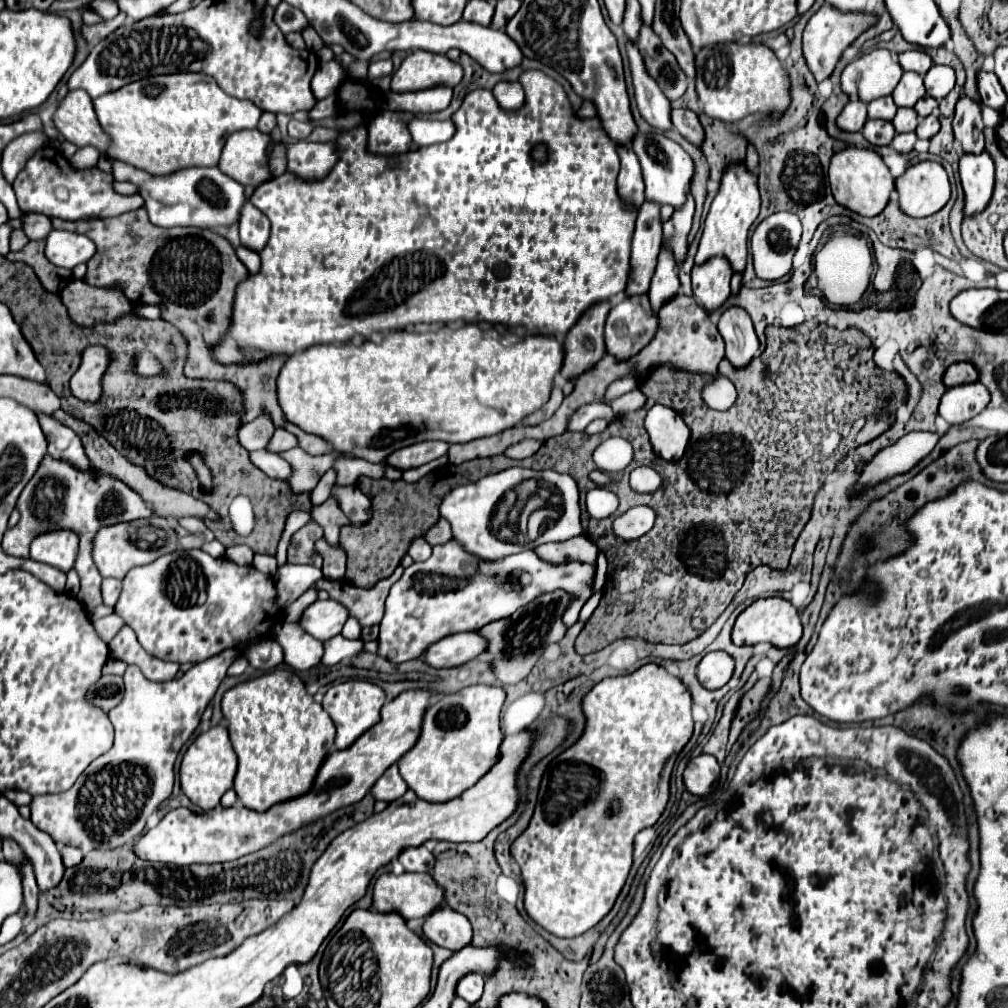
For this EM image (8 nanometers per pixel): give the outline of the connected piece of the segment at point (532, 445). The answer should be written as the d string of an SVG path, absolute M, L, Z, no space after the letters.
M525 439L525 441L517 443L515 447L509 447L509 449L505 451L505 455L511 457L511 459L525 459L525 457L535 455L539 447L541 447L539 441L535 441L535 439Z

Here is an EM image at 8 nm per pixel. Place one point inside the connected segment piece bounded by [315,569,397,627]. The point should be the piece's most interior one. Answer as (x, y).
(366, 605)

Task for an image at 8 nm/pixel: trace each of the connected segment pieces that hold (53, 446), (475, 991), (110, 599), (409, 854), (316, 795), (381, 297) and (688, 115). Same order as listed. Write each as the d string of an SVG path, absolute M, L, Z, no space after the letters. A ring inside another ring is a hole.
M39 415L39 423L47 437L51 457L55 457L59 461L67 461L81 471L97 471L91 465L91 461L87 459L79 437L69 427L61 425L59 421L55 421L53 417L47 417L47 415Z
M467 973L457 983L457 995L463 997L467 1003L475 1003L483 993L483 975Z
M113 577L103 579L103 583L101 583L101 595L103 595L103 603L105 605L113 607L115 599L119 597L119 591L121 591L121 581L119 579L113 579Z
M425 845L403 849L399 853L399 861L401 861L403 869L411 871L411 873L427 873L427 871L431 871L431 867L435 863L431 851L427 851Z
M403 691L393 701L381 707L381 721L367 729L351 747L333 751L325 757L311 789L295 799L275 803L267 811L259 813L247 807L223 807L217 805L209 813L193 813L187 807L171 809L157 827L139 839L135 853L147 861L161 861L173 865L193 863L225 863L243 855L255 853L283 835L291 835L299 827L315 823L337 809L361 801L373 783L391 767L409 747L415 745L421 731L421 717L429 705L431 691Z
M527 69L521 73L519 77L519 83L523 85L525 89L525 103L515 109L515 111L505 111L499 107L497 99L493 97L493 93L489 89L475 89L471 91L465 99L463 99L463 105L459 107L457 113L453 113L453 123L455 123L455 135L447 141L447 143L441 143L441 145L429 145L429 147L417 147L417 149L409 149L407 153L401 153L401 155L375 155L367 149L367 137L369 137L369 131L367 131L367 125L361 123L353 129L343 129L339 131L339 137L337 137L337 151L339 151L339 157L337 157L337 163L335 167L331 169L331 173L323 179L323 181L304 181L295 177L292 173L285 172L281 176L273 177L269 179L267 183L259 185L253 195L249 197L249 201L267 215L267 219L271 221L271 237L269 237L269 243L265 247L261 255L261 271L257 275L249 275L249 279L245 283L239 285L239 291L235 295L235 307L233 307L233 325L231 325L231 331L223 337L223 341L219 341L219 345L213 349L213 355L219 357L219 363L247 363L247 361L259 361L271 353L287 353L287 355L293 355L293 353L299 353L311 345L319 345L319 343L347 343L353 335L363 335L363 337L369 337L373 331L393 331L393 329L403 329L407 325L415 325L415 323L433 323L433 321L443 321L443 323L449 323L449 321L459 321L459 319L465 319L467 323L477 323L477 321L489 321L489 323L503 323L507 327L513 327L513 325L525 325L529 329L529 333L543 333L543 335L559 335L559 333L567 333L577 321L579 317L593 305L601 303L601 301L609 301L613 299L615 295L623 293L627 289L627 283L629 283L629 275L631 275L631 261L629 261L629 255L631 255L631 239L633 239L633 229L635 229L635 219L637 219L637 209L629 209L623 205L619 193L617 193L617 173L619 173L619 157L617 157L617 151L615 151L615 143L609 139L607 131L603 131L603 125L601 125L601 119L599 117L593 117L593 119L581 119L577 117L575 109L571 107L571 101L565 93L565 89L549 75L545 75L543 71L537 71L537 69ZM537 145L545 145L547 149L547 159L545 161L535 161L533 159L533 149Z
M673 109L671 111L671 123L673 129L677 129L689 143L701 149L703 139L705 139L705 129L701 121L697 119L697 113L691 109Z

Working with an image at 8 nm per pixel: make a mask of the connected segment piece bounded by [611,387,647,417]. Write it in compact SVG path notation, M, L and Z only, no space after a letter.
M635 387L633 391L629 391L629 393L621 395L619 399L611 401L611 407L613 407L615 415L619 417L619 415L625 415L625 413L633 413L633 411L643 409L645 403L647 403L647 397L643 395L643 391L639 387Z

